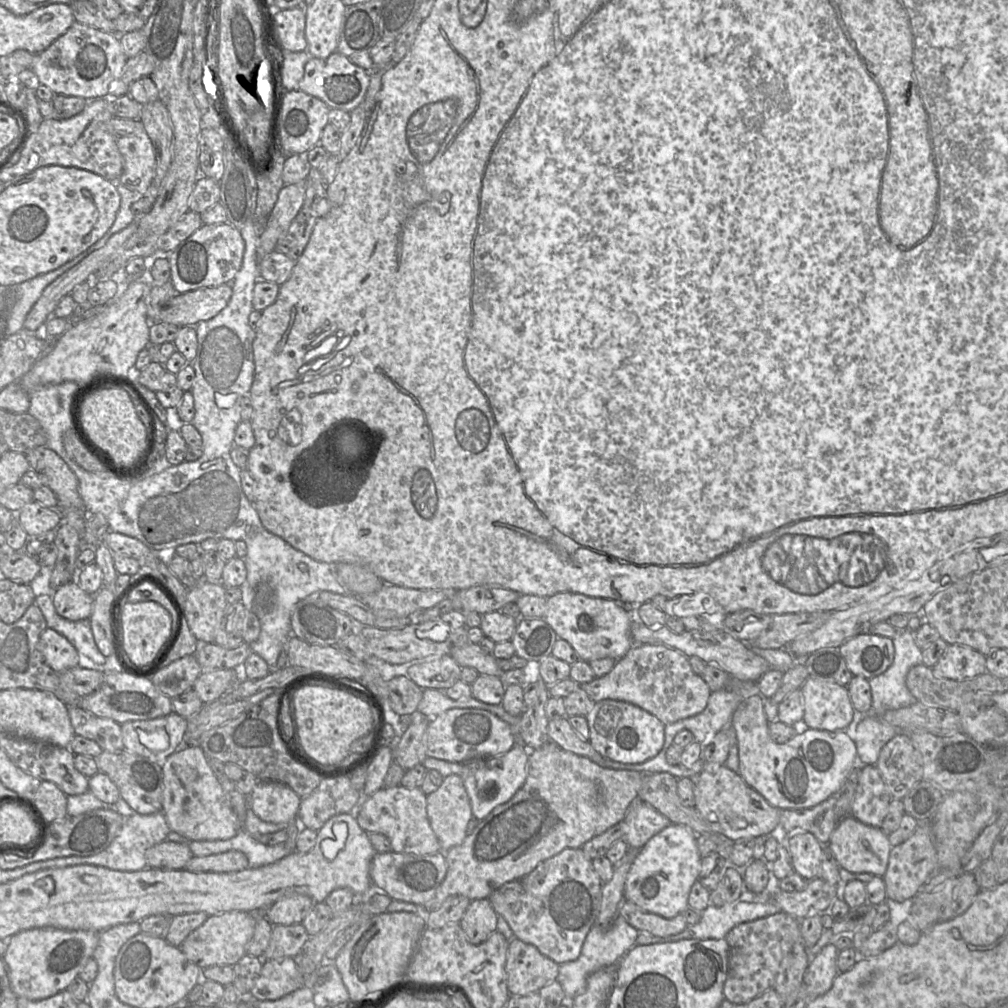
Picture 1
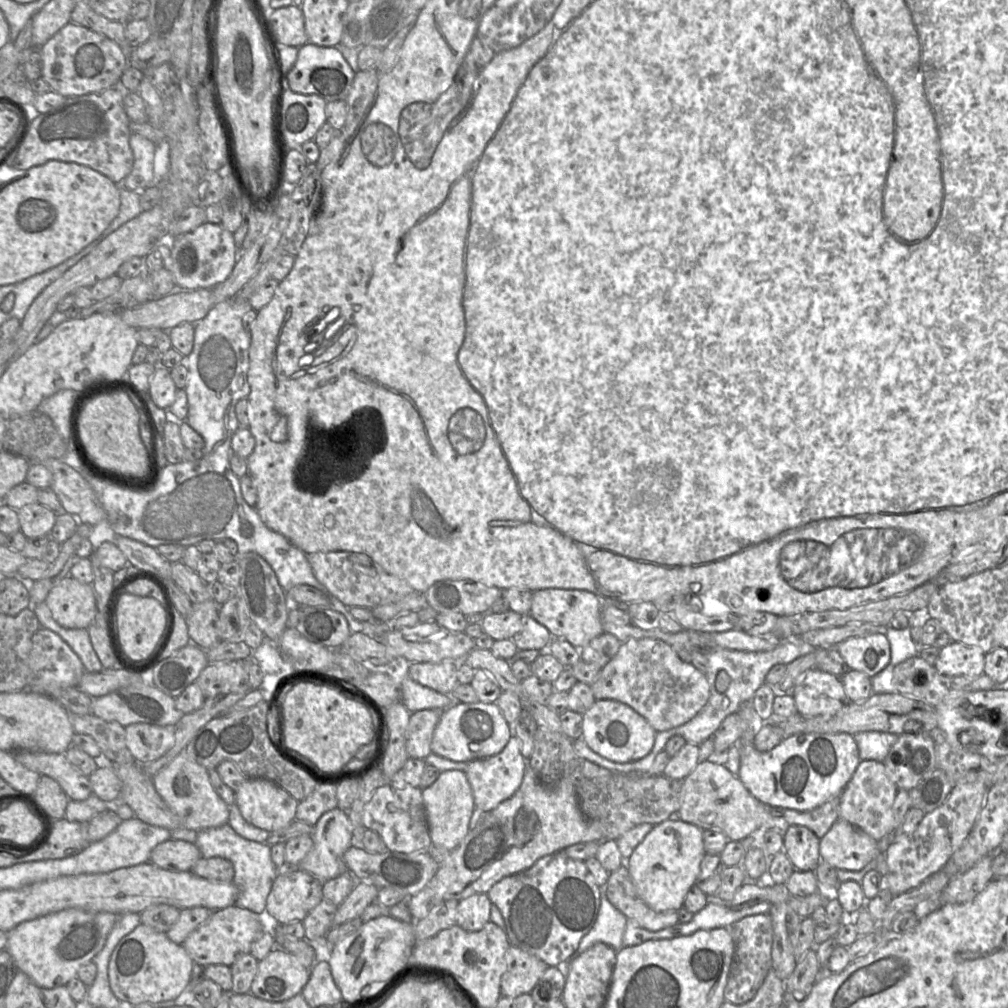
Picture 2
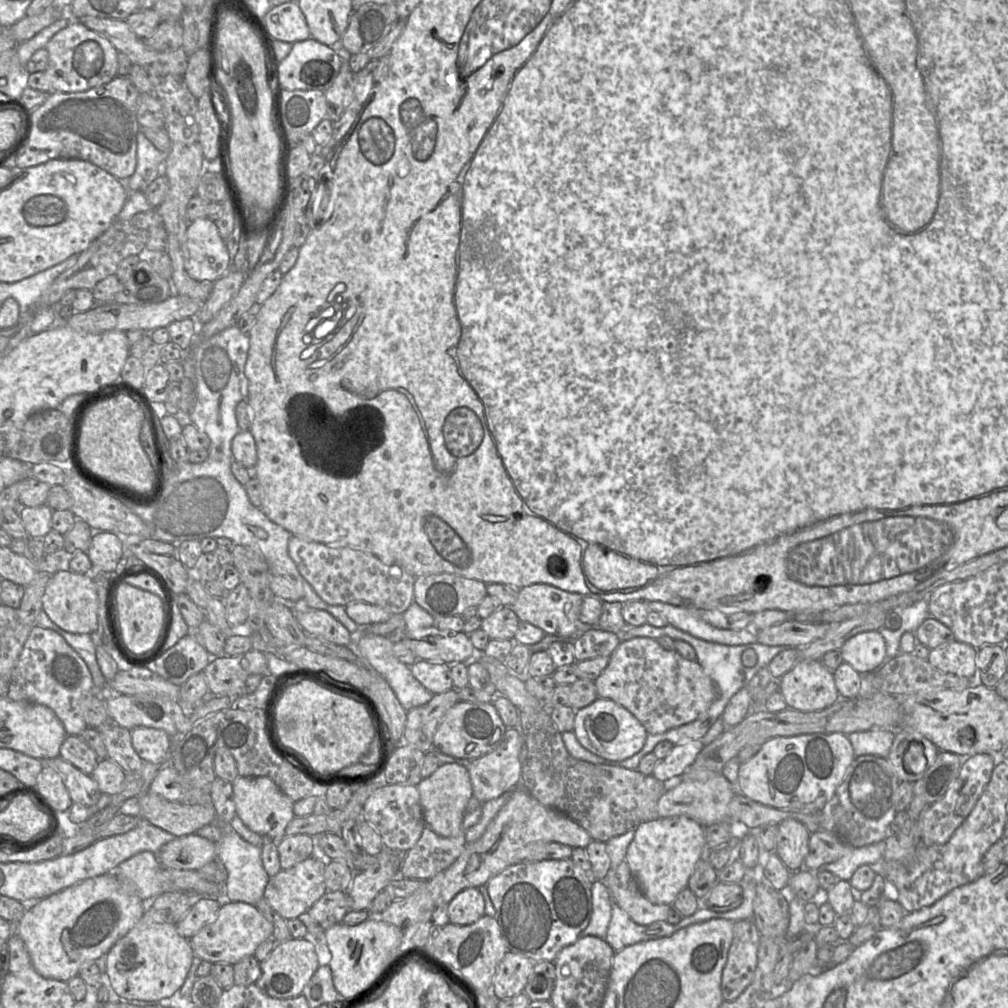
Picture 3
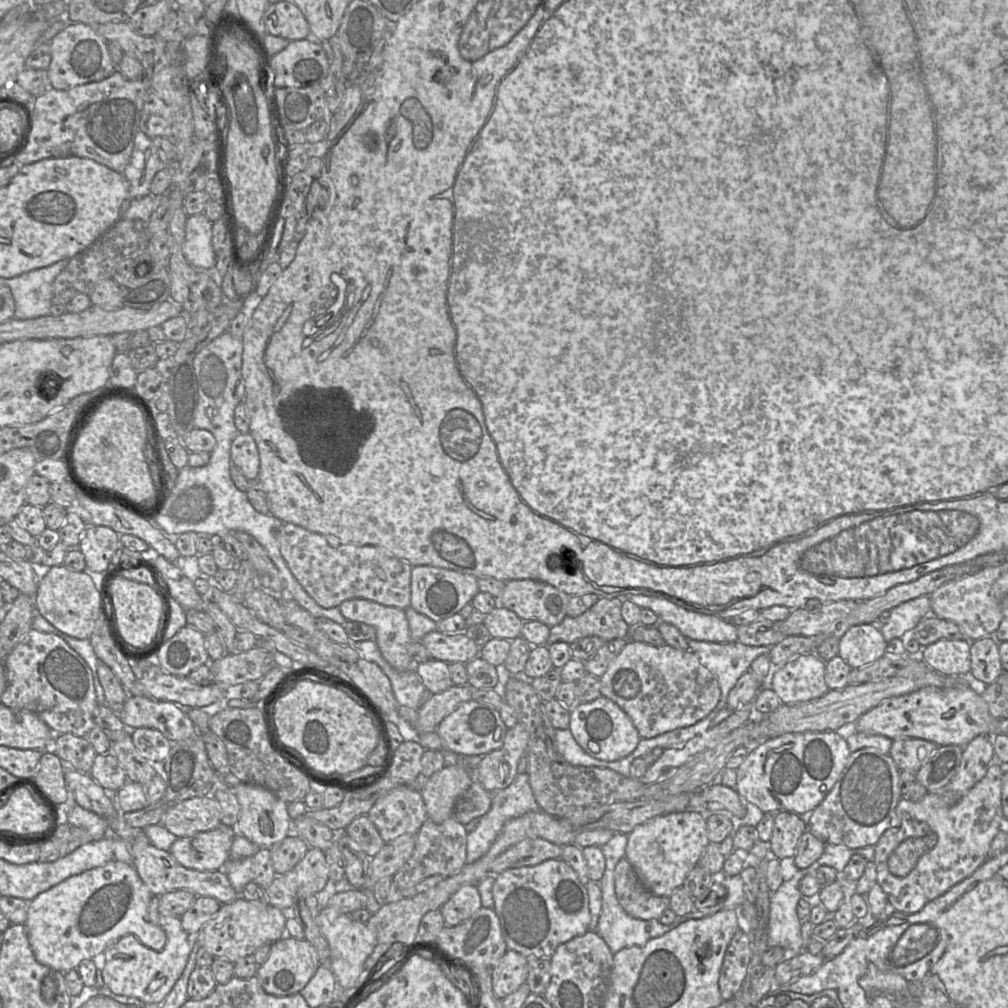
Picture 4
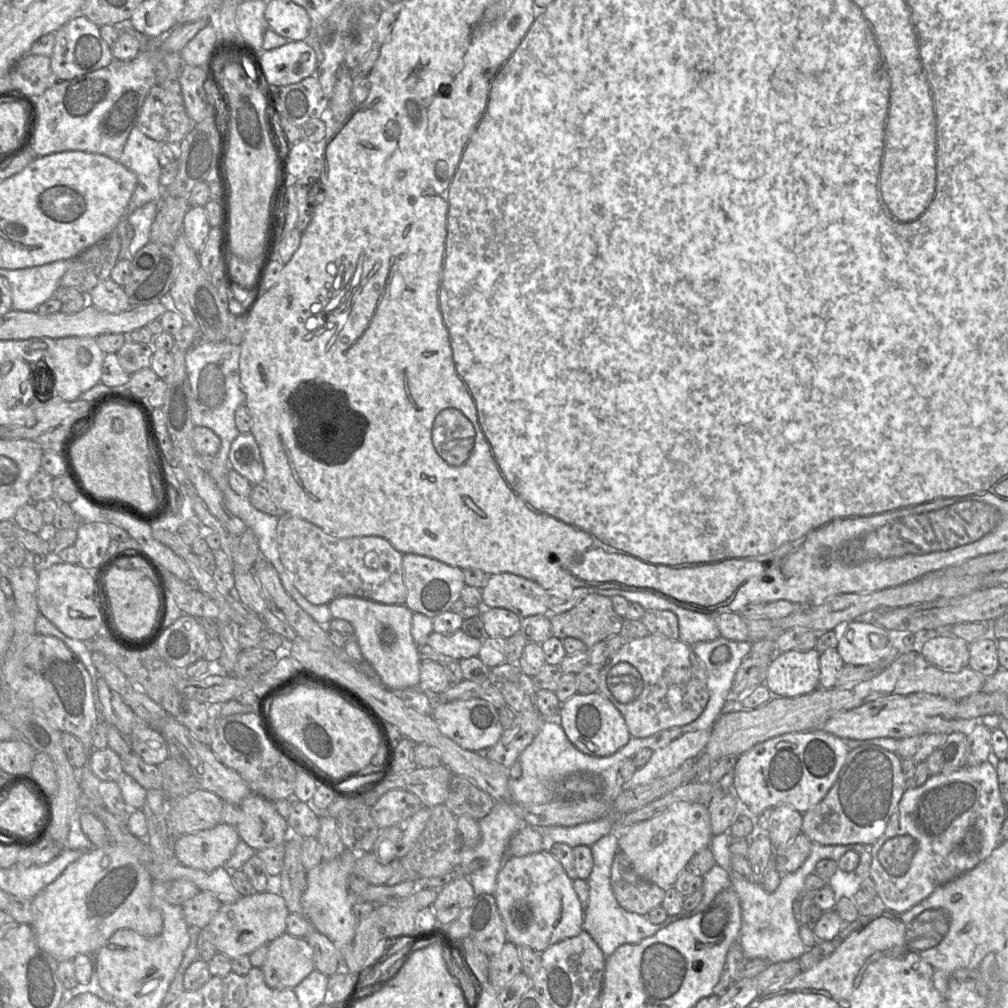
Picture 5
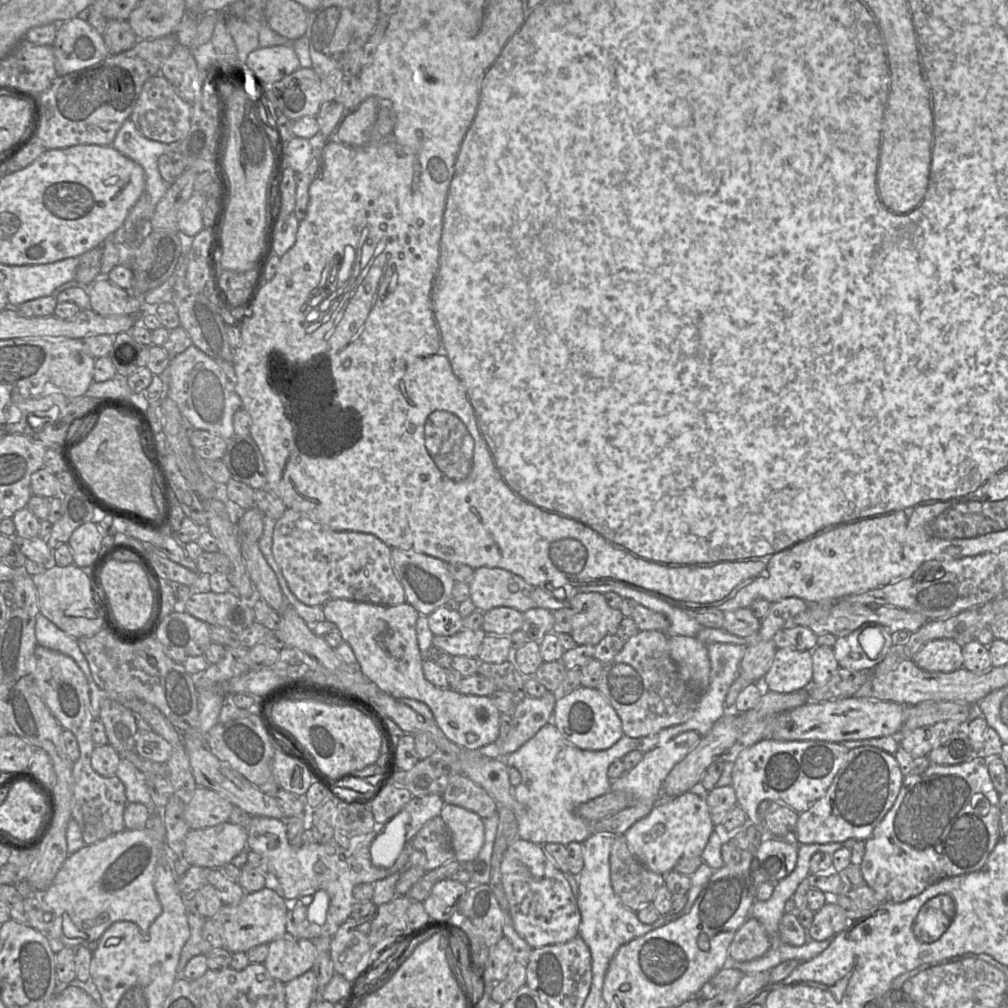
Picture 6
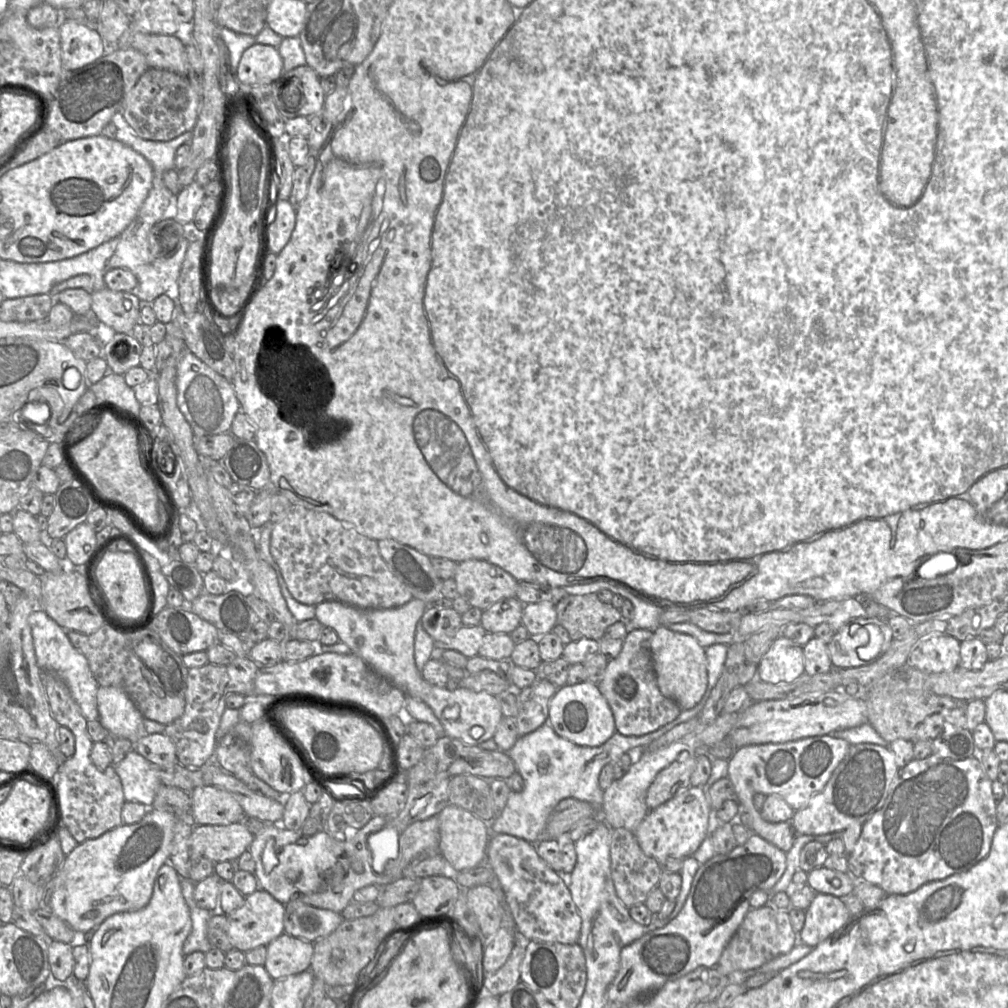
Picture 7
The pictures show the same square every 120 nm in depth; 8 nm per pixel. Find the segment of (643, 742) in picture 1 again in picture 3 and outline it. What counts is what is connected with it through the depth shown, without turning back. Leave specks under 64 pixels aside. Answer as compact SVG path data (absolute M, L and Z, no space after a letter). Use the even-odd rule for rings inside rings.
M600 697L587 707L576 710L573 732L584 748L614 761L623 761L637 754L648 736L645 727L631 712L612 700Z

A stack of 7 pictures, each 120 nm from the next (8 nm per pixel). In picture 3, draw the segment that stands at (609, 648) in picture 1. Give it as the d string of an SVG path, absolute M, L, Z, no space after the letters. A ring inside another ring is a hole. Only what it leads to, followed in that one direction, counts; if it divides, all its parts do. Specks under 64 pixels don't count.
M535 583L519 590L518 597L510 606L522 622L541 628L546 634L572 640L581 630L580 609L584 596L564 591L550 584Z

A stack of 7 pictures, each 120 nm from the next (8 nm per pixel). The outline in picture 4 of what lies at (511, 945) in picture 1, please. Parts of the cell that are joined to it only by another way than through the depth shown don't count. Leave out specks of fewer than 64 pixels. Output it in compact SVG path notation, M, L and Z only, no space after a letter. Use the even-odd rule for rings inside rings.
M508 949L498 964L491 969L494 994L503 999L516 991L528 976L527 958Z

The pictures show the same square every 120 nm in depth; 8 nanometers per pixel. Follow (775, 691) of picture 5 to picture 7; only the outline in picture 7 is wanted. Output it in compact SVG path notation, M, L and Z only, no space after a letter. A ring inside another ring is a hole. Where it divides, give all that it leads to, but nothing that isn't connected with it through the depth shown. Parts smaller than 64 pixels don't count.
M780 635L758 664L758 679L777 684L793 682L805 673L803 647Z

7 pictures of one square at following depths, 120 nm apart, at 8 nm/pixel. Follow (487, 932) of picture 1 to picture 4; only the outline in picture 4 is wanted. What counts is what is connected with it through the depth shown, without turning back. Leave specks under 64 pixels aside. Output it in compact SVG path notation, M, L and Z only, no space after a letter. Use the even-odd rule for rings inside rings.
M464 885L440 908L445 925L456 926L472 917L482 907L476 885Z

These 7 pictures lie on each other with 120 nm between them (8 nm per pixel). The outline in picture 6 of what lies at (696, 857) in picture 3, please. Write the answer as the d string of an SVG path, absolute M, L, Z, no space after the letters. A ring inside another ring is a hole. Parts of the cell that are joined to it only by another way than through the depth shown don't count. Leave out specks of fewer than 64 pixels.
M688 791L674 798L662 798L651 812L625 833L631 853L650 871L666 875L682 858L700 856L715 830L708 804L702 791Z

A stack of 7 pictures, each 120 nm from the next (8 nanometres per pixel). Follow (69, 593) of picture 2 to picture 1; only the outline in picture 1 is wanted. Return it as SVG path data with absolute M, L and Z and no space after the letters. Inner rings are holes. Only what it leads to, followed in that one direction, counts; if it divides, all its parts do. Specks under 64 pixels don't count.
M73 581L55 589L52 599L56 612L70 621L89 619L93 609L94 595L90 595Z

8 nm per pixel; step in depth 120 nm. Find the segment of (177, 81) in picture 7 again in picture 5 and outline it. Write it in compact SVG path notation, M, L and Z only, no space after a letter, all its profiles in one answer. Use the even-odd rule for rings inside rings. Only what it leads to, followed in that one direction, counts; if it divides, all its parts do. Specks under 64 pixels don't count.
M154 85L141 107L136 126L147 137L179 144L193 127L181 94Z

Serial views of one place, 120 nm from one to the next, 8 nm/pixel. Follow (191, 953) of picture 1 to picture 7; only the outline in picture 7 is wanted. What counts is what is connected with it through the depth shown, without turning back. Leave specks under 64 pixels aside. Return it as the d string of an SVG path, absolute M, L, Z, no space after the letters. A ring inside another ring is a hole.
M258 889L246 896L244 904L228 914L228 935L234 949L244 953L259 946L267 946L284 933L285 905L269 892Z

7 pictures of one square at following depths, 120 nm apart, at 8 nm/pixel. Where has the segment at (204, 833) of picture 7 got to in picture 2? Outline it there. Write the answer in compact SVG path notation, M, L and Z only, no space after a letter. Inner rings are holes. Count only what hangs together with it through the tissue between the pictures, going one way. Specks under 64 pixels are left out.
M169 839L158 844L151 852L150 862L171 872L190 871L202 858L194 843Z

